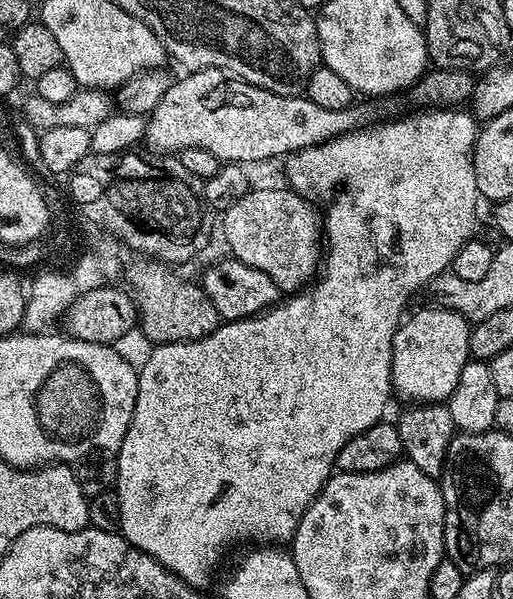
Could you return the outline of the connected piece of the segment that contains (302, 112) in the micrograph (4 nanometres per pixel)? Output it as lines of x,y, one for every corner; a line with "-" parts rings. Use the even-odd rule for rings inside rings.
203,67
199,71
190,71
182,76
178,83
176,80
170,84
163,101
159,101
159,105
148,116
144,142
150,143
154,152
179,153
183,149
194,147
207,149
207,153
215,153
215,157
225,163
250,165
249,163
261,163
264,159
280,160
294,151
325,143
334,135
345,135
349,131
356,131
358,127
376,125
386,117
392,116
392,111
397,107
396,98
385,97
380,101
363,101
367,103
357,101
353,106
338,111
319,109
319,105
315,105
315,101
307,97
271,93
214,67

